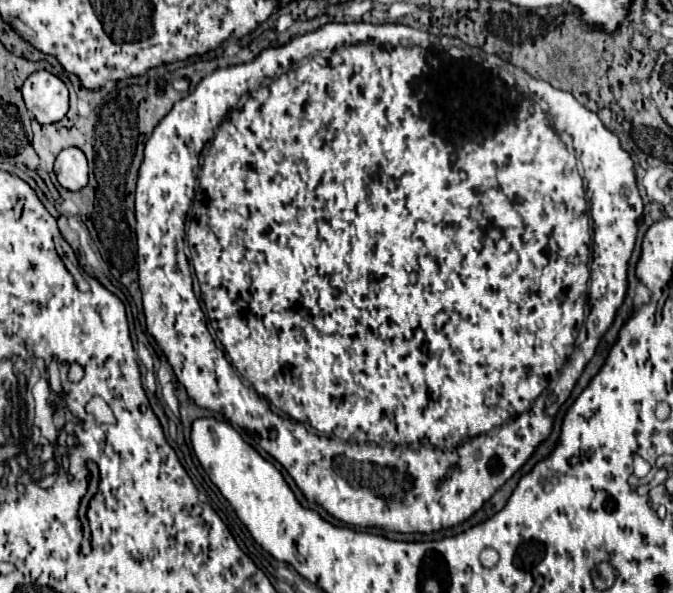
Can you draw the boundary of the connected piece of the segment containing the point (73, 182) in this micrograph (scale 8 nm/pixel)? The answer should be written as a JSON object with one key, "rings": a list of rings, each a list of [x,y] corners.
{"rings":[[[68,147],[58,153],[54,173],[62,187],[78,191],[88,183],[88,161],[78,147]]]}

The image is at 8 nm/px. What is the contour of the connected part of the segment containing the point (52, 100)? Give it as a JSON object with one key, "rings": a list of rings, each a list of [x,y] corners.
{"rings":[[[50,71],[32,73],[22,85],[22,95],[26,107],[42,125],[60,121],[68,111],[68,87]]]}

